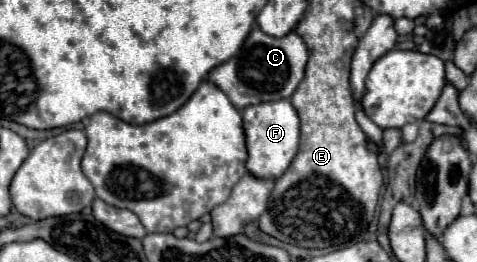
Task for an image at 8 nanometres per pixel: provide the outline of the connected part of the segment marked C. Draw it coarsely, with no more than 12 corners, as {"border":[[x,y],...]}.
{"border":[[254,27],[208,79],[244,109],[288,99],[308,49]]}

